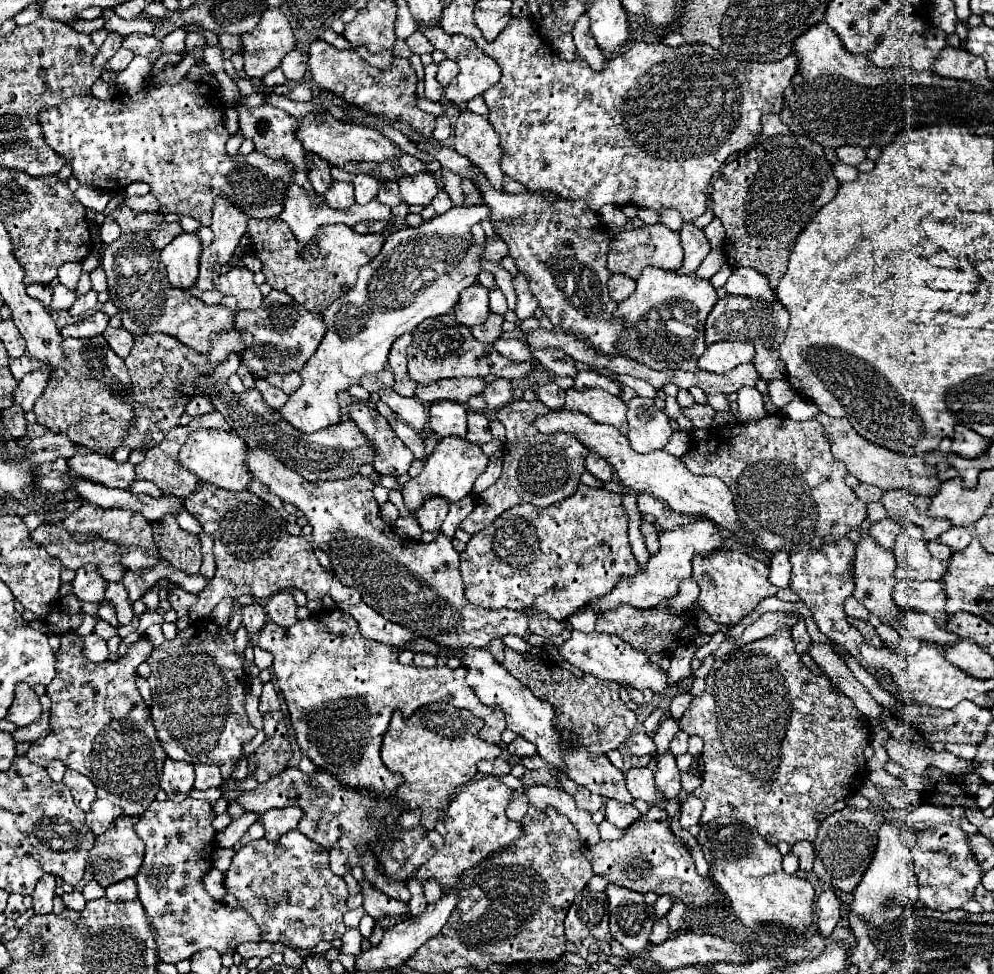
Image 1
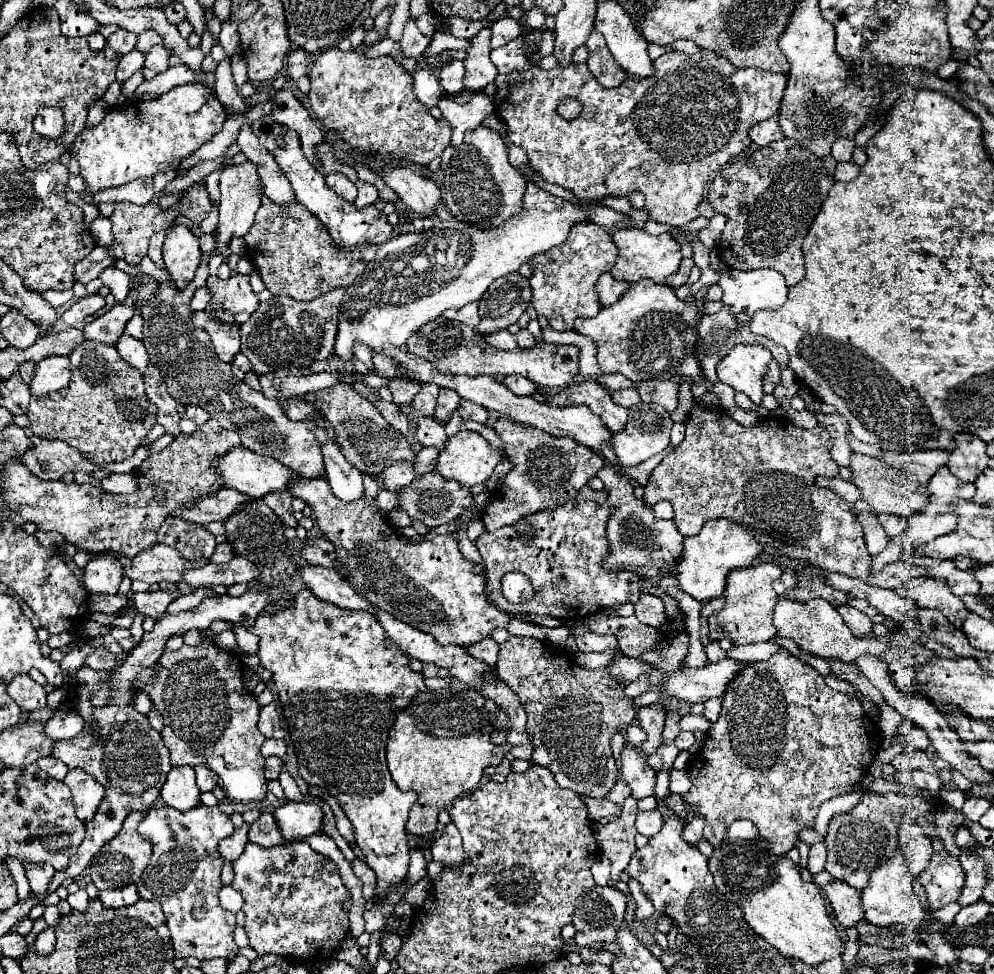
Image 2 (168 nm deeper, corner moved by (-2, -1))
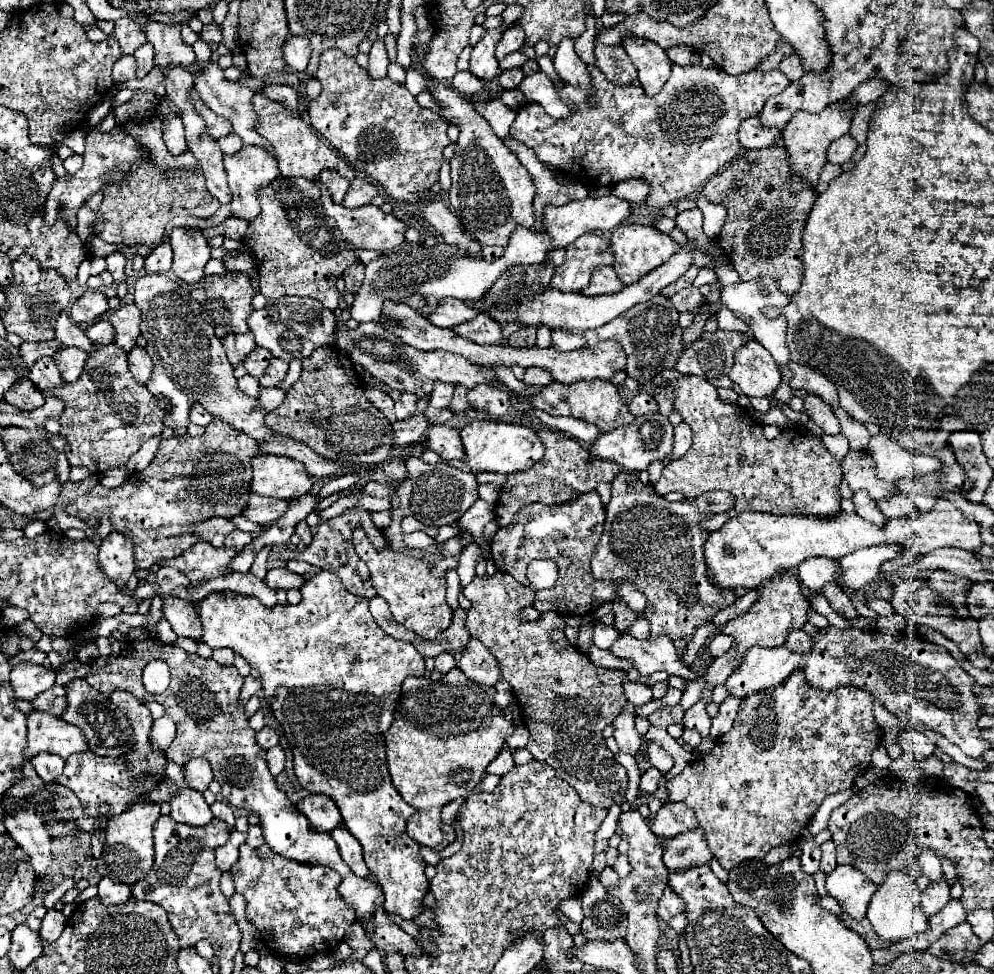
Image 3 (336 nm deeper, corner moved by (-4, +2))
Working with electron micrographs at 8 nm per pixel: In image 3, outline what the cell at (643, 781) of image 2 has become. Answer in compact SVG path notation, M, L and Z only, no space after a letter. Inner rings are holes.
M621 713L619 717L615 717L613 721L615 727L615 741L621 749L621 753L629 753L629 755L637 755L641 751L641 743L643 737L637 733L635 723L633 723L633 713Z

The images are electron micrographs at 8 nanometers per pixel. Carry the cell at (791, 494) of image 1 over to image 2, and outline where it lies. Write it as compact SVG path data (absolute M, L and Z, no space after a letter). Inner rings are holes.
M695 400L691 404L689 416L687 416L687 438L675 448L669 456L665 456L655 470L651 472L651 480L645 486L645 502L657 504L659 500L669 500L675 508L675 524L677 530L683 536L695 536L701 532L707 520L713 518L733 518L739 524L751 526L755 530L767 532L769 536L781 538L789 542L791 546L785 548L783 556L803 560L811 566L819 566L829 572L841 572L851 578L859 578L867 584L879 586L879 588L899 588L909 578L923 576L925 570L907 564L903 560L885 566L877 574L869 574L871 568L871 556L867 552L863 530L857 520L857 514L853 514L851 504L839 498L833 490L821 488L817 484L819 478L833 478L839 474L839 466L829 456L829 434L819 424L813 430L803 430L793 426L787 418L779 416L767 416L757 426L745 428L737 424L723 408L703 408Z

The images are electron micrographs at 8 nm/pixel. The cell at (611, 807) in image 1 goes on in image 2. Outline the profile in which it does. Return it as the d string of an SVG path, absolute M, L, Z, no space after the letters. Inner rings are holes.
M655 808L651 812L639 812L637 814L637 822L635 822L635 828L639 834L645 834L645 836L653 836L661 830L661 826L665 824L665 816Z

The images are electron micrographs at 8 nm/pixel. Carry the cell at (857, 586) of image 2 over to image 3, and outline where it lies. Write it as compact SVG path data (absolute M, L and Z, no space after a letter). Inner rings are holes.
M811 557L805 559L799 567L799 579L809 591L821 591L825 583L837 583L839 585L839 563L833 559L823 559L823 557Z

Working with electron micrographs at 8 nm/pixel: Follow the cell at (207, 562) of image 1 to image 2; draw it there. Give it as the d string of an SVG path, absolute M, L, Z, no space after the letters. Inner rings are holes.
M221 542L221 544L217 544L211 562L213 562L213 564L225 564L225 562L229 562L233 556L235 556L235 554L233 554L233 546L229 546L229 542Z

